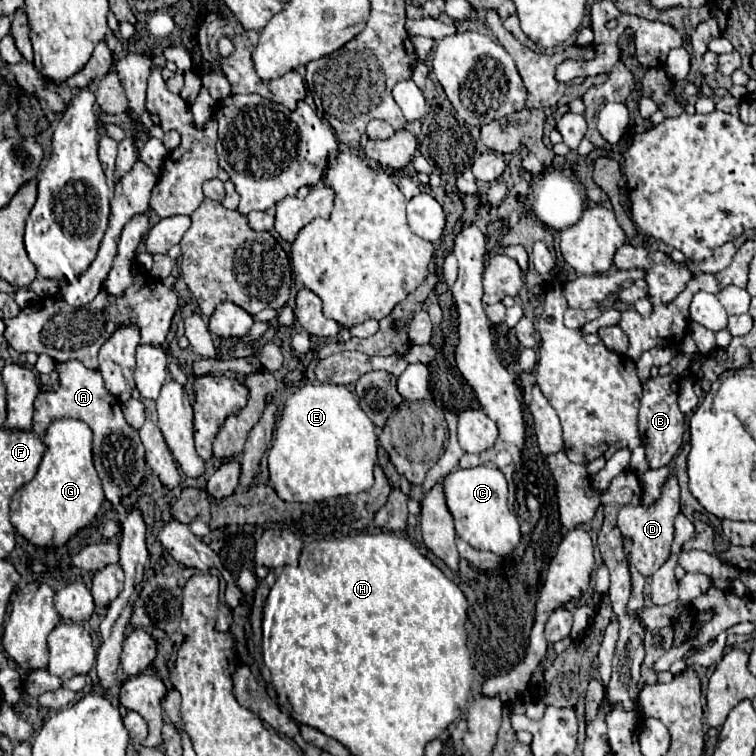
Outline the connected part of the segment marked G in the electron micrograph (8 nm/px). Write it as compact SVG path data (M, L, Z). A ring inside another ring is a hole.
M55 420L43 436L47 452L35 478L21 486L11 502L11 524L37 548L61 548L97 516L105 496L93 466L93 432L81 420Z

